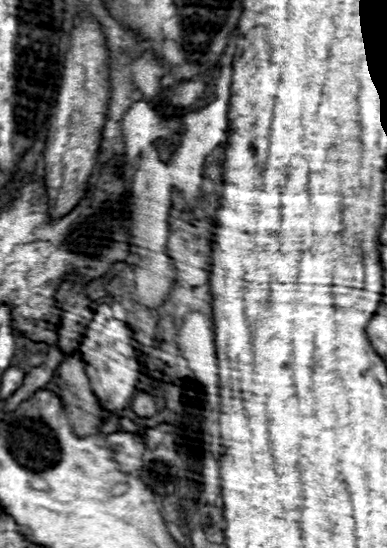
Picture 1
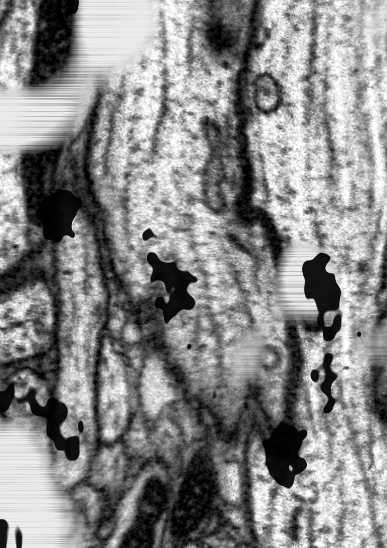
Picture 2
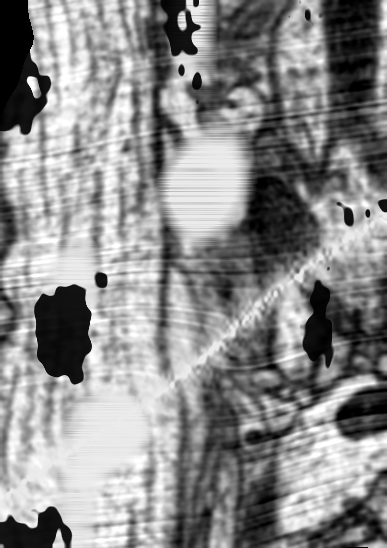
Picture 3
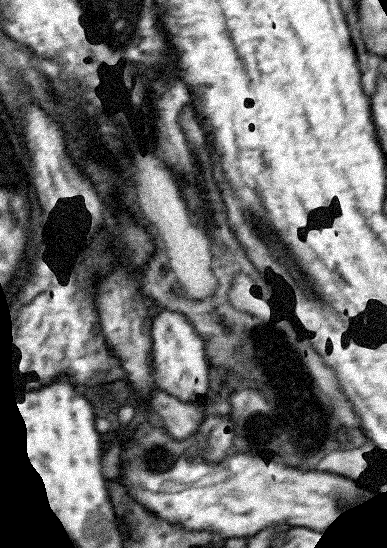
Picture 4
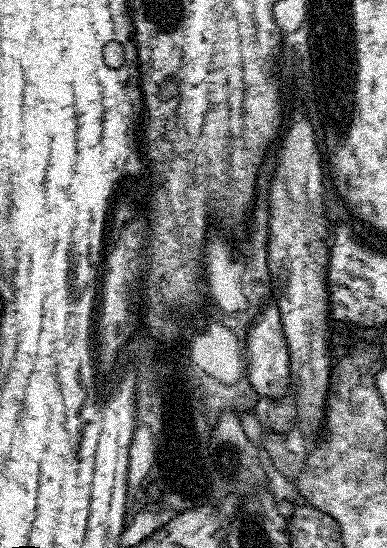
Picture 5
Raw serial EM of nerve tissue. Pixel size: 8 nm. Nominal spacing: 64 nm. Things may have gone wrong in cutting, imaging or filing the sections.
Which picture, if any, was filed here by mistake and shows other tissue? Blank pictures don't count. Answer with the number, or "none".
none

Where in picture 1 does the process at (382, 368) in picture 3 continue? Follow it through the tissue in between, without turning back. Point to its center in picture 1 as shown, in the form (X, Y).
(11, 379)

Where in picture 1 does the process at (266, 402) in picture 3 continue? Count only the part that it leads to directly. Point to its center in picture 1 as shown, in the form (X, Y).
(126, 449)

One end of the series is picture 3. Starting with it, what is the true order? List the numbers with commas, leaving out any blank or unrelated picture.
3, 1, 4, 5, 2

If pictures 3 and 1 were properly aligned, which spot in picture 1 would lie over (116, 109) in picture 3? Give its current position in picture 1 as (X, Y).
(274, 123)

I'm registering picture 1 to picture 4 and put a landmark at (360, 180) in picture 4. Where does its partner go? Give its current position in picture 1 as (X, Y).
(354, 289)

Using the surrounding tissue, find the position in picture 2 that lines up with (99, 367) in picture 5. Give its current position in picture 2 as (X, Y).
(285, 393)

